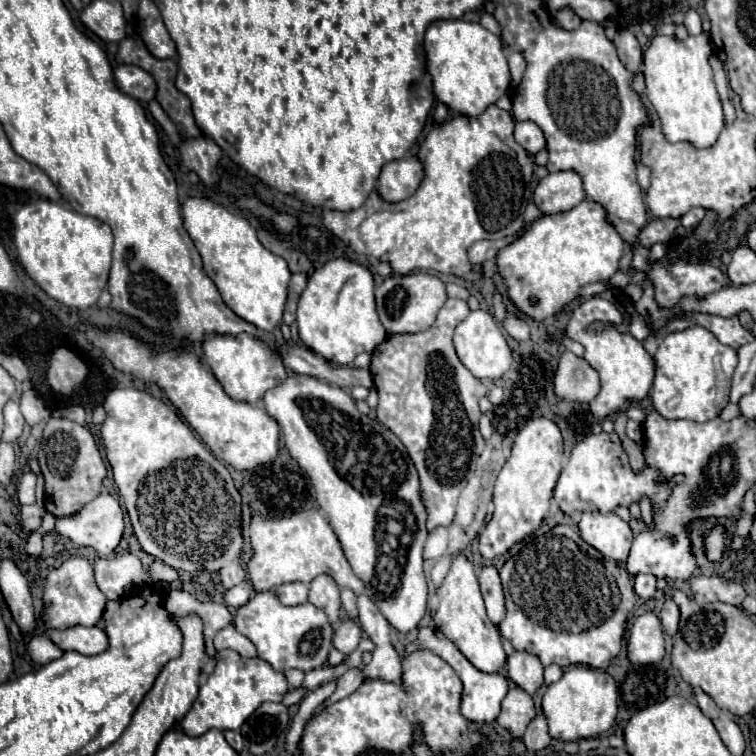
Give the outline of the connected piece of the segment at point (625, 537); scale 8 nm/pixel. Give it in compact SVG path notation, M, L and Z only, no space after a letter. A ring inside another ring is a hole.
M585 512L579 522L581 538L597 548L605 558L625 562L631 550L631 528L617 514Z

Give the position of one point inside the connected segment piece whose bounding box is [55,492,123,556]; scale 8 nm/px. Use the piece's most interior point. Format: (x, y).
(100, 524)

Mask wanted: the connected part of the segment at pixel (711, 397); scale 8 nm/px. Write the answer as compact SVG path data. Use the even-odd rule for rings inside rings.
M701 326L687 328L685 332L667 334L659 350L655 354L655 382L653 382L653 408L669 420L693 420L693 422L707 422L709 410L723 410L727 404L727 392L731 388L731 376L737 366L737 352L725 344L721 344L709 330ZM717 372L725 374L725 394L723 398L717 396L715 378Z

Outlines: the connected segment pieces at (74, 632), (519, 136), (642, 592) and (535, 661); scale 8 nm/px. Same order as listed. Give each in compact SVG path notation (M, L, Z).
M71 626L65 630L49 628L49 638L61 648L61 650L75 650L79 654L99 654L107 648L107 636L101 628L85 628L85 626Z
M517 122L515 124L515 140L529 154L537 154L539 150L545 148L545 136L539 130L539 126L535 126L535 122Z
M637 574L635 576L635 592L641 600L649 600L657 592L657 578L653 574Z
M513 652L511 656L507 656L507 674L515 686L527 690L527 694L531 696L543 684L543 666L537 656L527 652Z

